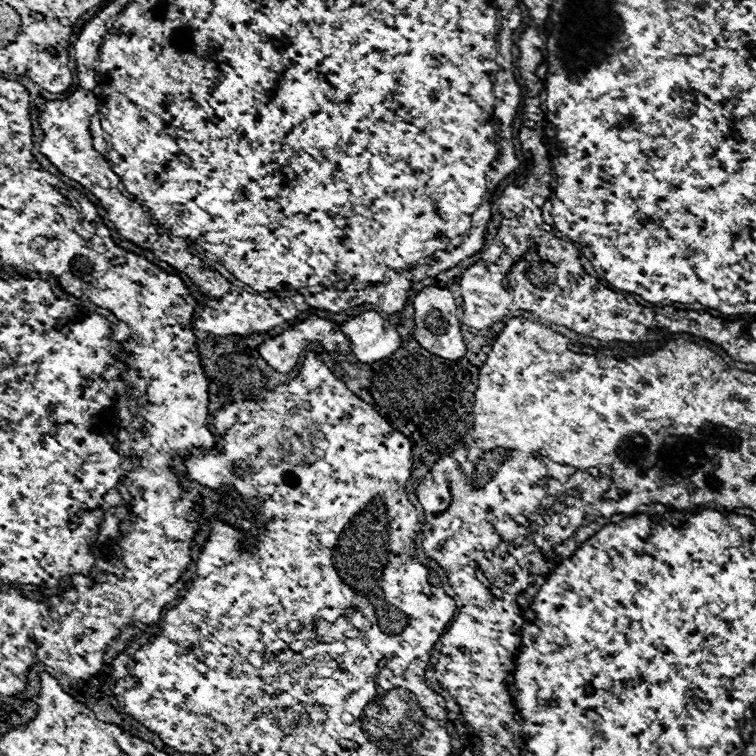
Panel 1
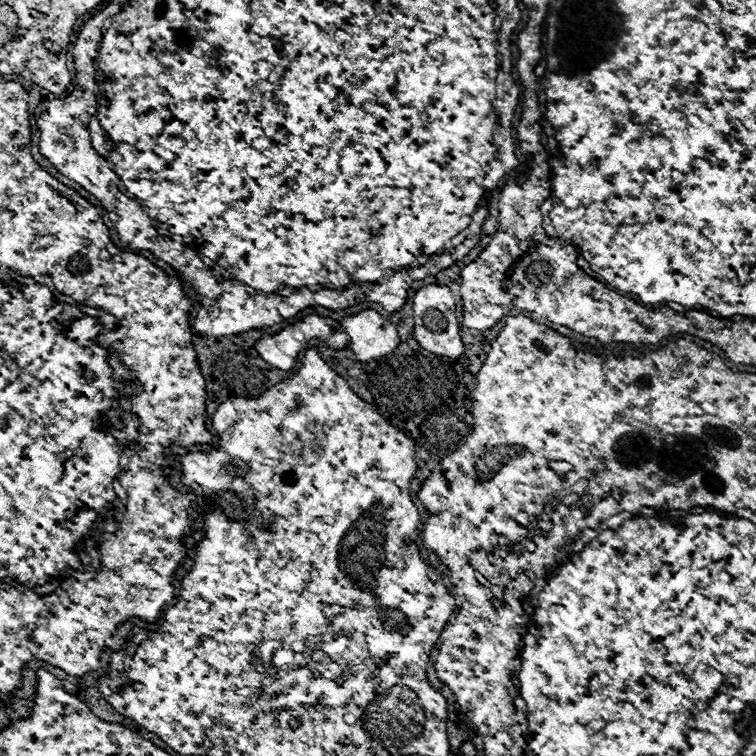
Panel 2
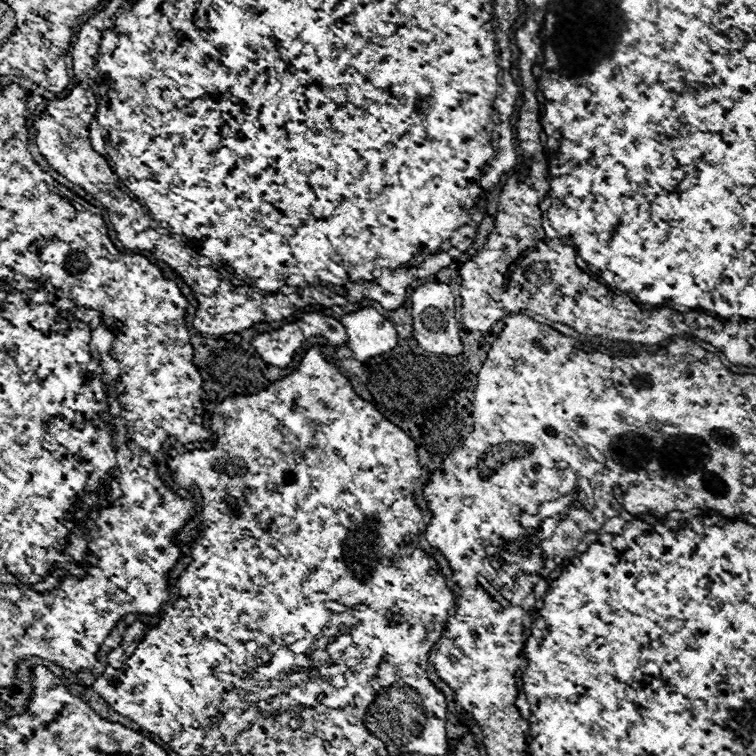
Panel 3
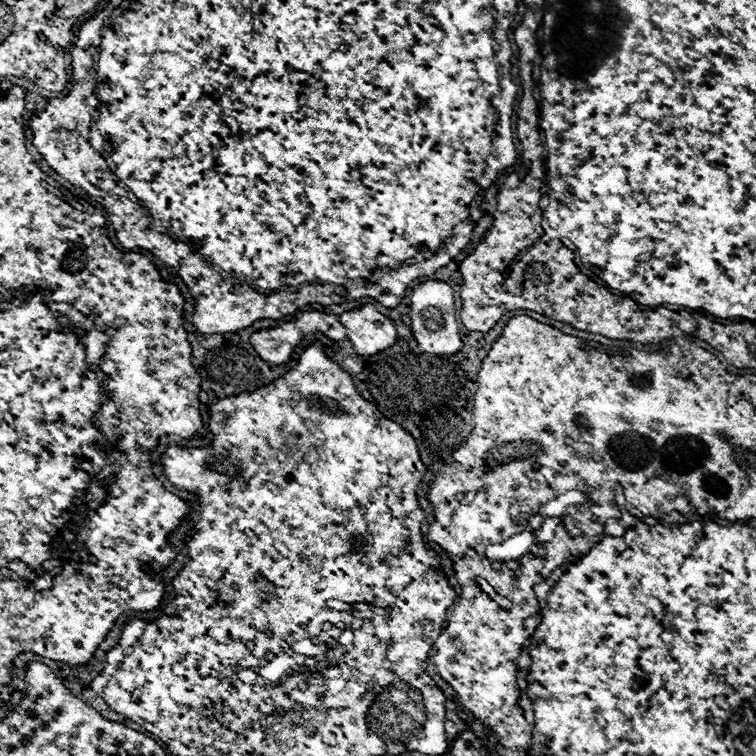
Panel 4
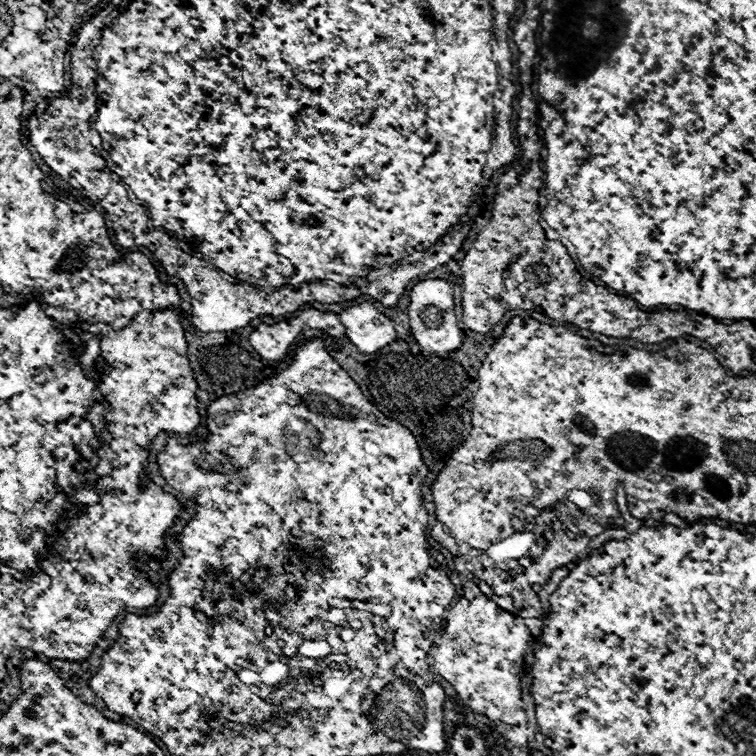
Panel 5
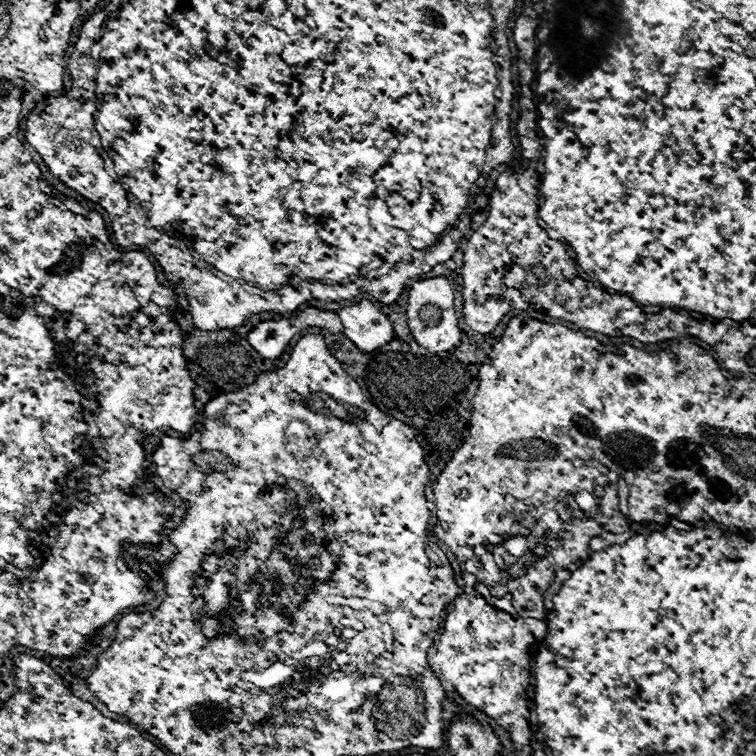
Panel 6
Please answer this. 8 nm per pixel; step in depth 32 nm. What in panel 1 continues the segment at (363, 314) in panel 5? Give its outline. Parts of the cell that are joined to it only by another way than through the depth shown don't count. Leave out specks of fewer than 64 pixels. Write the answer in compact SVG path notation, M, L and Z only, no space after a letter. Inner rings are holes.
M374 310L362 312L342 322L342 332L352 342L352 354L360 362L368 364L390 356L402 344L398 330Z

